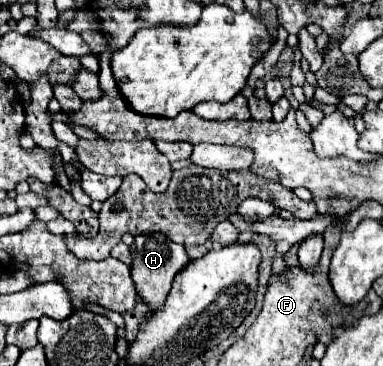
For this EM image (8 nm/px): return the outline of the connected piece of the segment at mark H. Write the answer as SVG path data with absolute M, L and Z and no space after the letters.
M139 234L139 236L135 236L135 242L131 246L131 256L133 256L131 278L133 278L135 290L141 296L141 300L151 308L151 312L157 312L165 304L173 278L181 270L185 270L185 266L189 264L185 248L181 244L171 242L163 234Z

